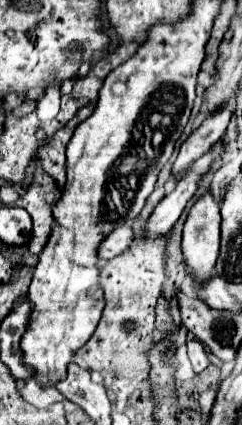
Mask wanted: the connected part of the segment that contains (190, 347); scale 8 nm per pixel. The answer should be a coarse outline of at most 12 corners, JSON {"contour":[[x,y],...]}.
{"contour":[[187,341],[187,353],[195,373],[209,365],[207,351],[199,341]]}

